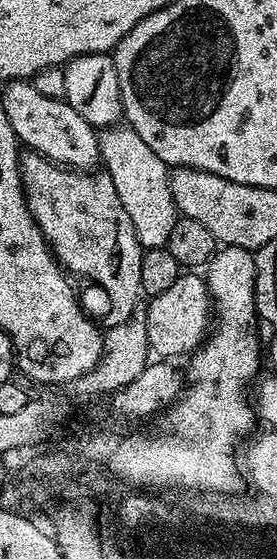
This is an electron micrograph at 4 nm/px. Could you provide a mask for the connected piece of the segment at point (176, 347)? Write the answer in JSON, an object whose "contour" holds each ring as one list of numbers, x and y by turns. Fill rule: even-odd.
{"contour":[[180,273,177,281,165,289,165,293,150,296,151,303,145,310,147,321,147,339,151,342,151,350,159,357,175,357,171,355,190,356,191,352,196,350,202,344,203,340,209,334,209,328,213,323,213,300,211,294,207,291,207,281,199,273]]}

